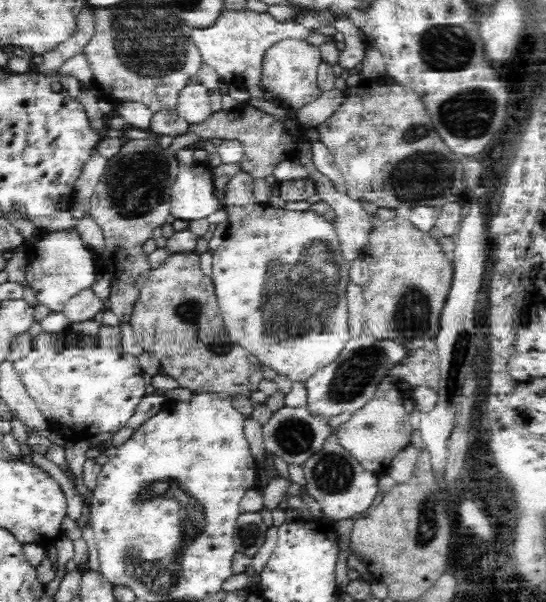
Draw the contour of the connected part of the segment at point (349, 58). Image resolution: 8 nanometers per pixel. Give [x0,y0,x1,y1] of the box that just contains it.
[324,19,367,70]

